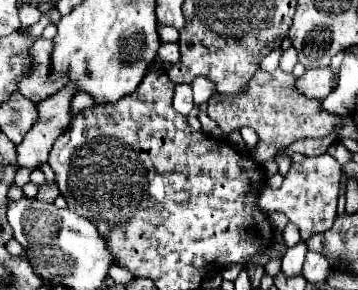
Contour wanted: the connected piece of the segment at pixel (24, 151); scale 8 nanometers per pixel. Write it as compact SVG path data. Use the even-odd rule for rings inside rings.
M70 82L68 86L64 86L64 90L58 90L52 98L38 104L40 120L16 146L20 167L32 170L47 163L54 142L72 120L72 96L78 92L80 88Z

